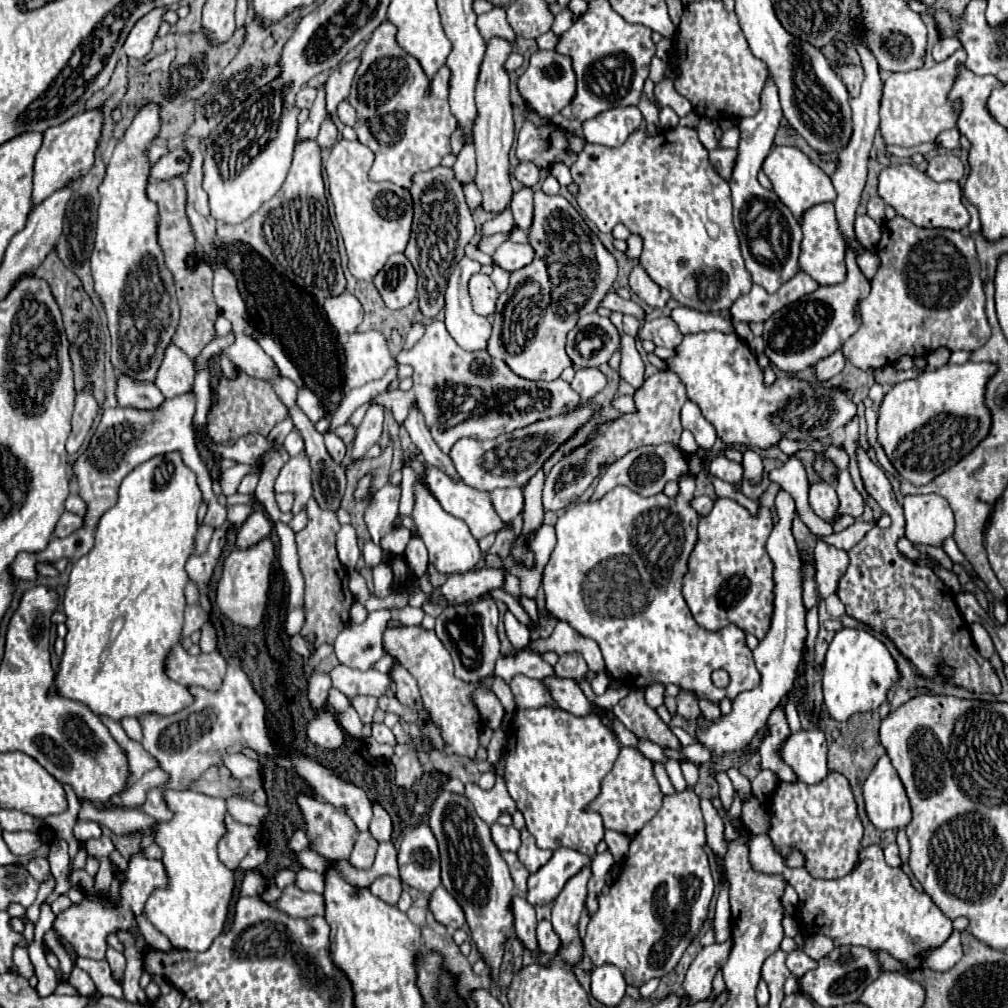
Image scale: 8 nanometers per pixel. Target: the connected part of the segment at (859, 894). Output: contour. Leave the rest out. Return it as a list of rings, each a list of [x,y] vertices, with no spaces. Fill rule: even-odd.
[[[767,834],[755,836],[755,842],[751,842],[749,858],[755,870],[767,872],[767,874],[783,874],[783,878],[787,878],[787,882],[795,888],[795,892],[799,894],[797,920],[799,920],[801,932],[807,936],[825,934],[835,942],[835,946],[851,944],[851,946],[867,946],[873,950],[885,950],[893,958],[907,962],[907,966],[917,968],[919,958],[915,958],[915,954],[923,954],[923,950],[929,950],[931,946],[941,946],[953,932],[951,920],[935,906],[935,902],[925,892],[919,892],[901,868],[887,866],[881,846],[863,848],[859,852],[859,864],[847,876],[837,880],[817,880],[805,868],[795,868],[795,870],[787,868],[783,864],[783,858],[779,856],[779,850],[775,848],[773,840]]]

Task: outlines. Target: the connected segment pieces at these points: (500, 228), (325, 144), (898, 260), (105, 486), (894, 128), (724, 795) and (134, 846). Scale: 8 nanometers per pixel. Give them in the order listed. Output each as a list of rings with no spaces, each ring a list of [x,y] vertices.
[[[507,208],[505,212],[501,212],[497,218],[493,218],[491,222],[483,224],[483,236],[491,236],[491,234],[497,234],[497,232],[509,232],[515,228],[515,222],[513,222],[513,214],[511,210]]]
[[[327,118],[327,120],[323,122],[323,126],[321,126],[321,132],[319,132],[319,136],[317,136],[315,142],[319,144],[321,150],[327,150],[327,148],[331,148],[331,146],[337,142],[337,138],[339,138],[337,126],[333,124],[331,118]]]
[[[895,216],[881,228],[881,240],[877,244],[877,256],[881,266],[871,280],[871,294],[861,300],[861,328],[843,344],[847,360],[861,370],[877,370],[893,364],[903,354],[913,358],[929,356],[933,350],[945,346],[949,350],[977,350],[989,336],[991,328],[985,316],[985,294],[979,278],[979,260],[975,242],[957,230],[919,228],[903,216]]]
[[[183,394],[179,398],[165,400],[165,404],[159,410],[151,410],[151,412],[131,410],[131,408],[121,408],[121,406],[105,410],[101,424],[97,426],[97,432],[91,438],[87,452],[79,456],[79,460],[75,462],[75,468],[73,468],[75,480],[79,486],[79,496],[87,502],[85,526],[75,530],[75,534],[69,534],[63,540],[51,540],[49,546],[39,554],[25,554],[25,552],[19,554],[15,558],[15,562],[11,564],[13,578],[15,580],[35,580],[37,578],[37,568],[35,568],[37,562],[53,564],[59,558],[77,560],[77,558],[85,556],[93,546],[93,532],[95,532],[97,520],[101,518],[103,510],[107,510],[115,504],[121,480],[139,464],[143,464],[155,456],[171,454],[171,452],[179,452],[183,458],[183,464],[189,466],[197,476],[197,484],[203,494],[203,502],[207,504],[205,524],[219,528],[227,520],[227,508],[217,502],[217,498],[211,490],[209,470],[205,468],[203,460],[199,458],[199,452],[195,450],[195,438],[193,438],[193,428],[191,428],[193,412],[195,412],[195,396],[193,394]]]
[[[963,50],[955,52],[949,60],[935,64],[925,70],[893,72],[885,80],[883,100],[881,100],[881,134],[887,144],[897,146],[919,146],[923,142],[933,142],[941,130],[951,130],[959,118],[959,104],[951,102],[947,94],[951,92],[955,78],[959,76],[959,66],[965,62]]]
[[[719,772],[717,774],[717,782],[719,782],[719,794],[721,794],[721,800],[725,802],[725,812],[731,808],[731,802],[733,802],[733,784],[729,780],[729,776],[725,772]]]
[[[100,825],[103,835],[112,838],[115,848],[121,853],[121,855],[127,860],[130,860],[131,856],[136,854],[140,848],[139,845],[143,838],[143,832],[137,832],[135,836],[114,836],[105,826]]]

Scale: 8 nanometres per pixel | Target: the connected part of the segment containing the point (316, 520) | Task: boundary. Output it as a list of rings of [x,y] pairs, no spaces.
[[[311,498],[307,502],[307,520],[309,520],[307,526],[295,534],[299,566],[305,576],[305,610],[307,610],[307,620],[301,630],[301,636],[305,638],[309,632],[313,632],[317,636],[315,646],[321,646],[323,642],[333,644],[339,630],[347,626],[349,608],[353,606],[355,596],[347,588],[347,572],[337,558],[335,534],[341,528],[337,514],[333,510],[321,510],[315,498]]]

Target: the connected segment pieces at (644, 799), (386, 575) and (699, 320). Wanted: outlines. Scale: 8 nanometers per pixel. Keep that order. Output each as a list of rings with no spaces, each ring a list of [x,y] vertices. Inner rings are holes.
[[[623,746],[613,770],[605,776],[601,784],[601,794],[585,810],[597,812],[603,818],[603,826],[607,830],[639,832],[645,826],[645,822],[649,822],[655,816],[655,812],[661,806],[661,800],[663,800],[663,792],[659,790],[659,784],[653,776],[651,760],[645,758],[637,748]]]
[[[385,552],[383,562],[381,562],[377,568],[373,568],[375,594],[377,594],[379,598],[385,598],[385,594],[391,594],[391,590],[393,590],[393,574],[391,574],[387,562],[385,562],[385,560],[387,560],[387,554],[389,554],[389,552]]]
[[[675,308],[671,312],[671,318],[677,322],[679,330],[683,334],[693,334],[693,332],[709,332],[709,330],[719,330],[719,332],[733,332],[733,322],[723,318],[723,316],[715,316],[715,314],[705,314],[705,312],[697,312],[691,308]]]

